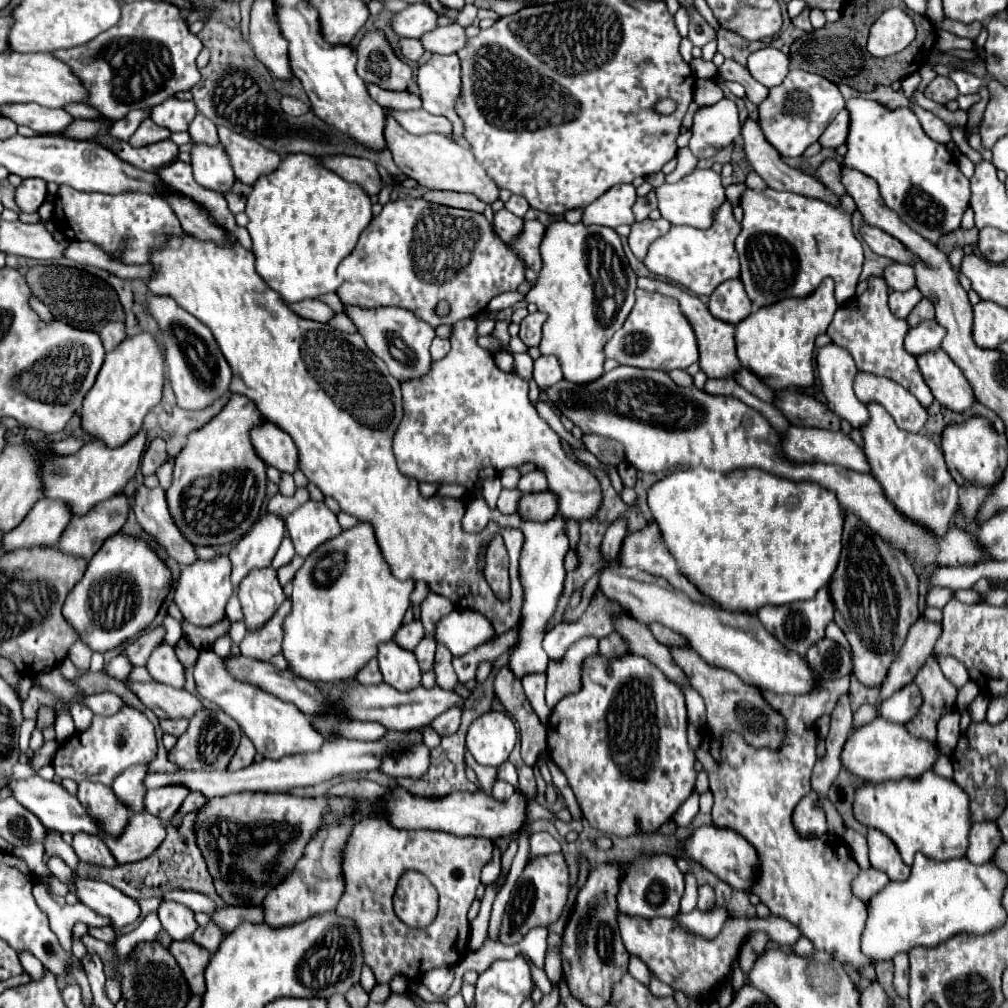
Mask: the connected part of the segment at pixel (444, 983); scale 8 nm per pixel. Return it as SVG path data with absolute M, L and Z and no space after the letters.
M441 967L441 969L431 969L421 977L421 983L435 995L443 995L453 981L453 969L451 967Z

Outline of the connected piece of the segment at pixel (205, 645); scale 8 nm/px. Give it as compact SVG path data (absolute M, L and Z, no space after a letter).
M225 617L221 619L219 623L215 623L213 627L195 627L187 621L183 621L183 637L195 647L195 649L209 649L213 647L213 643L227 635L229 633L229 627L231 627L231 621Z

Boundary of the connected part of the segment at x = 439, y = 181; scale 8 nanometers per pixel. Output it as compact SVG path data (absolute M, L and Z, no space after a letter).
M387 117L385 125L385 139L387 147L393 153L395 165L411 179L417 181L419 187L425 189L437 189L437 191L457 191L457 193L473 193L475 197L481 197L487 205L499 199L499 187L489 179L485 169L477 163L473 153L469 149L455 145L449 137L439 133L429 135L411 135L393 119Z

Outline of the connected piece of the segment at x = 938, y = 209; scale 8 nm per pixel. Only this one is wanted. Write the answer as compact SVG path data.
M849 99L845 101L845 109L849 111L849 135L847 135L847 155L843 163L849 169L857 169L879 183L879 191L883 193L883 201L889 209L897 211L899 217L917 233L921 233L931 243L937 243L941 235L955 231L961 225L961 217L969 207L969 179L959 171L951 153L943 143L933 141L921 129L915 113L907 107L887 109L885 105L869 99Z

